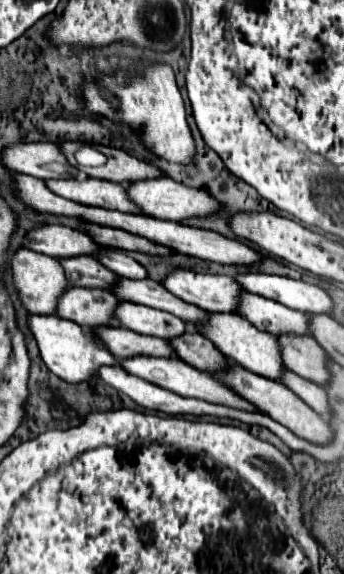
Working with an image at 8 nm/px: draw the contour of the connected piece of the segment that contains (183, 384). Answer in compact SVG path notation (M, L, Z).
M133 356L133 358L125 358L119 360L121 368L129 374L135 374L151 384L157 384L161 388L167 388L179 396L189 396L189 398L201 398L207 402L225 402L227 406L245 406L245 410L257 410L255 406L249 406L249 402L241 402L241 398L237 398L237 394L229 394L229 390L225 390L223 386L217 386L217 382L213 382L213 378L205 378L205 372L181 362L179 358L155 358L155 356Z

